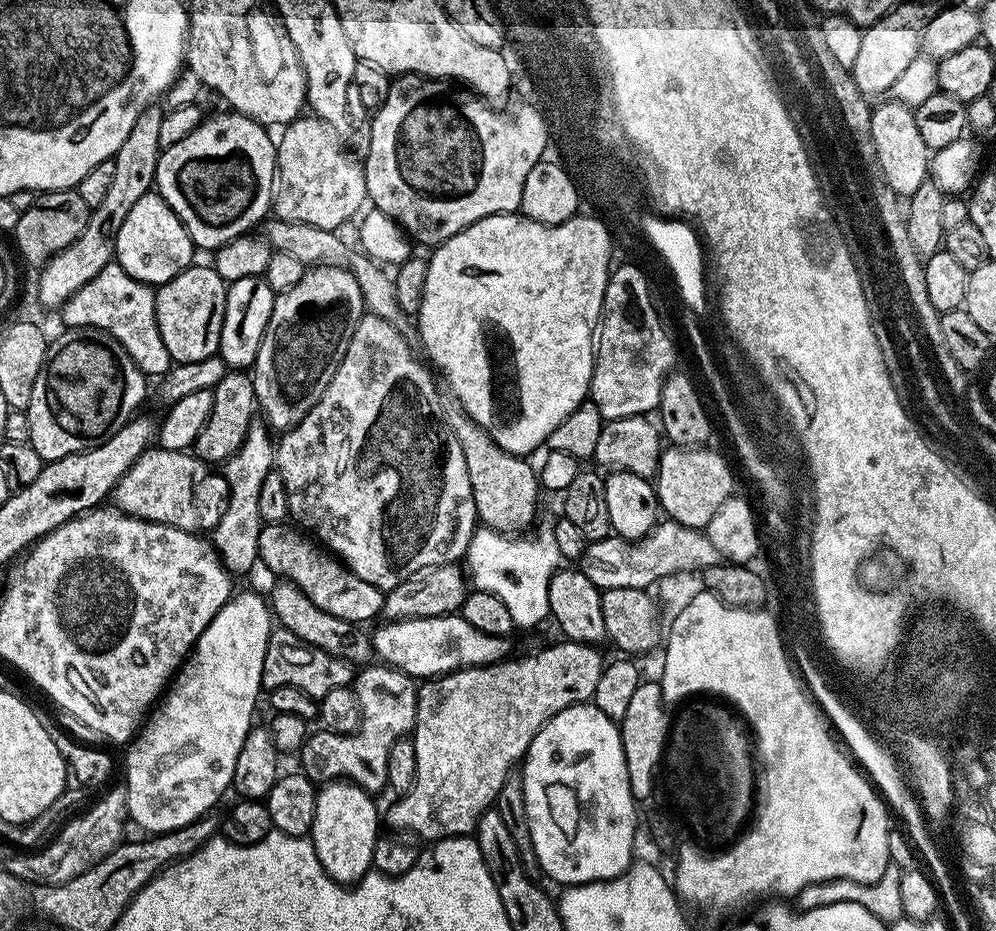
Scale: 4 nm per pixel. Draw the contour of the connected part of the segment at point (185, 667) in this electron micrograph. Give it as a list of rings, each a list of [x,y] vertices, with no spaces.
[[[237,591],[227,604],[218,610],[218,614],[202,630],[202,634],[197,638],[196,643],[192,645],[192,651],[188,653],[183,664],[180,665],[174,679],[169,683],[162,699],[151,709],[150,715],[145,719],[141,729],[132,737],[127,745],[128,757],[124,760],[124,780],[123,787],[128,790],[128,818],[134,825],[137,824],[144,834],[163,834],[170,830],[178,830],[190,822],[197,820],[199,816],[211,813],[212,808],[220,800],[220,795],[224,791],[232,788],[232,779],[234,778],[234,762],[238,762],[238,750],[242,750],[242,742],[246,742],[246,734],[254,726],[252,715],[256,712],[256,699],[262,696],[262,662],[266,658],[268,649],[268,639],[272,637],[274,631],[274,617],[270,611],[270,604],[267,599],[264,600],[256,592]]]

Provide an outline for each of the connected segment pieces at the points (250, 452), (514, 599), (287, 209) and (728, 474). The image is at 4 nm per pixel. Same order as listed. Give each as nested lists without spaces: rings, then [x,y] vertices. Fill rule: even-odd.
[[[253,423],[240,449],[222,468],[223,478],[228,483],[228,502],[218,526],[210,533],[210,543],[220,555],[225,568],[233,574],[248,572],[252,567],[257,567],[260,558],[258,534],[262,521],[258,514],[258,494],[262,490],[262,478],[266,478],[266,474],[274,468],[274,440],[268,435],[269,429],[263,423]]]
[[[477,527],[468,547],[466,572],[475,591],[489,592],[506,602],[510,618],[514,618],[516,628],[522,630],[549,619],[550,578],[561,567],[562,557],[551,530],[544,530],[537,540],[520,539],[524,538],[495,532],[492,528]]]
[[[301,114],[281,132],[284,133],[276,144],[276,183],[271,206],[275,219],[302,222],[331,232],[343,229],[343,224],[356,211],[359,213],[368,200],[361,161],[341,147],[326,121],[317,116]]]
[[[668,446],[661,451],[654,487],[663,515],[687,528],[707,529],[722,502],[733,499],[732,472],[728,464],[708,446]]]

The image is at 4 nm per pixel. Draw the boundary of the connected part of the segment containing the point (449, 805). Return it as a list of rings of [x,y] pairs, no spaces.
[[[567,638],[561,639],[559,642],[561,644],[552,644],[549,648],[542,649],[541,652],[532,652],[529,656],[518,657],[517,660],[509,658],[501,660],[499,664],[489,664],[487,668],[463,668],[445,676],[428,678],[417,687],[416,727],[410,733],[410,739],[414,742],[416,777],[414,778],[414,786],[410,786],[408,792],[396,798],[396,801],[388,809],[383,809],[382,820],[387,827],[388,824],[392,827],[389,829],[395,830],[400,834],[407,834],[409,837],[417,836],[420,840],[428,840],[424,842],[435,842],[444,840],[448,836],[467,836],[475,833],[478,818],[495,805],[498,798],[498,790],[502,790],[502,782],[506,782],[506,778],[515,769],[512,767],[515,764],[517,767],[523,761],[524,757],[528,755],[530,742],[534,742],[534,738],[542,730],[542,726],[546,726],[546,722],[550,722],[550,718],[554,718],[558,713],[570,706],[589,703],[594,690],[598,686],[598,678],[602,678],[602,670],[604,669],[606,660],[605,657],[600,657],[601,649],[599,647],[591,644],[579,644]]]

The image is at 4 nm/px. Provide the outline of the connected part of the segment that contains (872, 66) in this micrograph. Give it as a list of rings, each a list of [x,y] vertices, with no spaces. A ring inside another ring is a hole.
[[[901,2],[878,22],[867,25],[862,34],[862,47],[851,69],[858,90],[867,98],[883,97],[891,93],[898,78],[908,69],[910,62],[922,52],[922,26],[934,15],[934,8],[928,4],[908,4]]]

